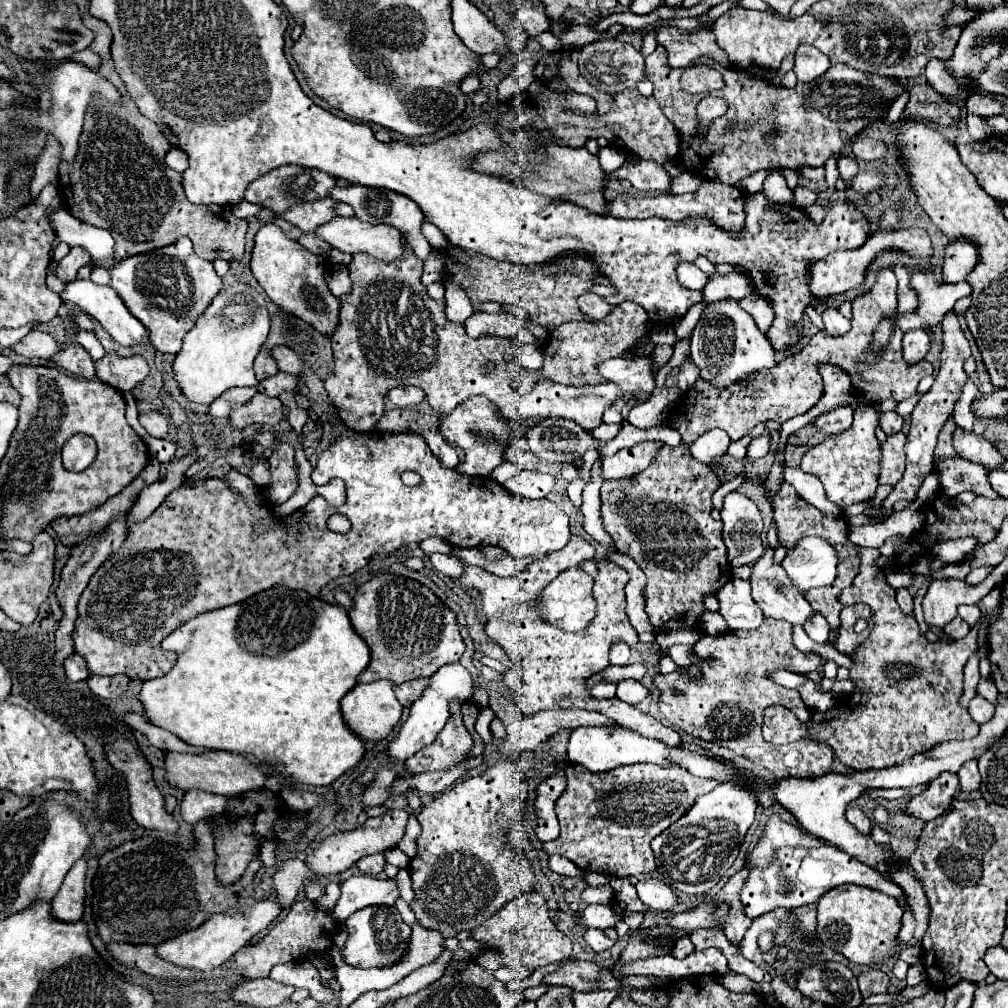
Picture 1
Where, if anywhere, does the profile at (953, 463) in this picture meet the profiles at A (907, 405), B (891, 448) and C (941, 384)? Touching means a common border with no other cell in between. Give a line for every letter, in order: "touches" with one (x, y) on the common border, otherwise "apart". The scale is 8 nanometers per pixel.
A: apart
B: apart
C: touches (933, 464)

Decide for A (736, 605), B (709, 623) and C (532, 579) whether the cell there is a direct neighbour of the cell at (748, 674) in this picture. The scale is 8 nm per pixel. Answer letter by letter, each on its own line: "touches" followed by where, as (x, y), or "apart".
A: touches (748, 629)
B: touches (716, 634)
C: touches (666, 722)

